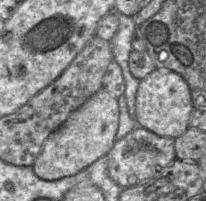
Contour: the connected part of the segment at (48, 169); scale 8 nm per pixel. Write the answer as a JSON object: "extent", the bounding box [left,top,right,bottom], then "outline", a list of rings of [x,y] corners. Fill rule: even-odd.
{"extent":[32,88,118,181],"outline":[[[101,88],[72,112],[67,120],[46,139],[32,166],[34,173],[46,181],[79,173],[109,153],[116,142],[118,127],[118,100],[106,89]]]}

